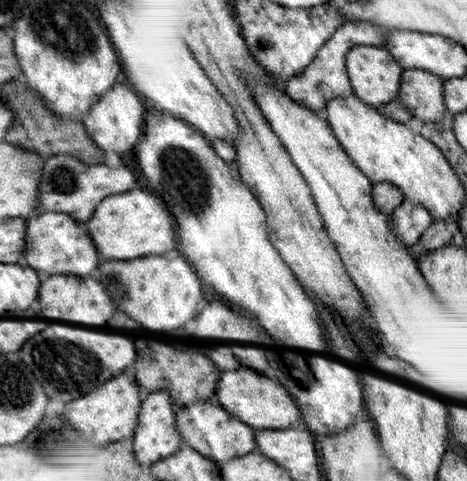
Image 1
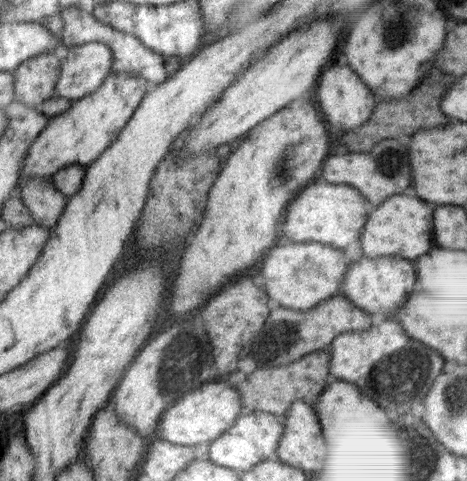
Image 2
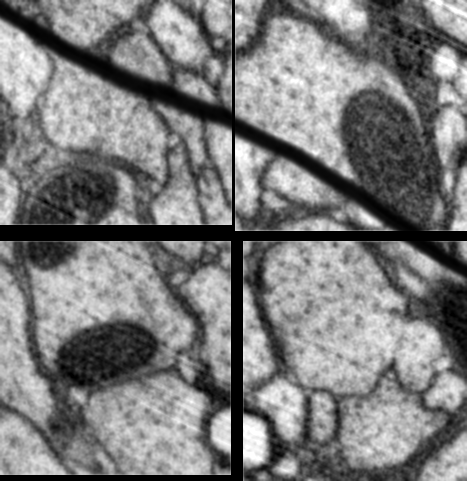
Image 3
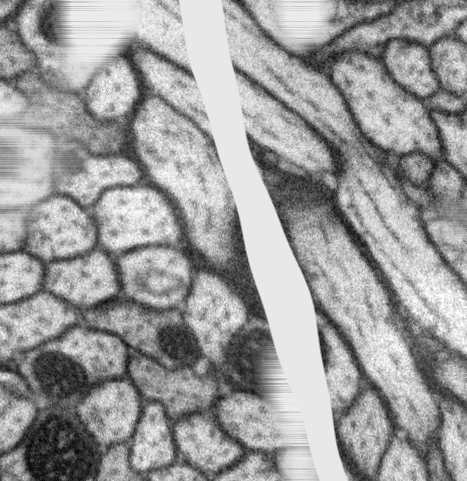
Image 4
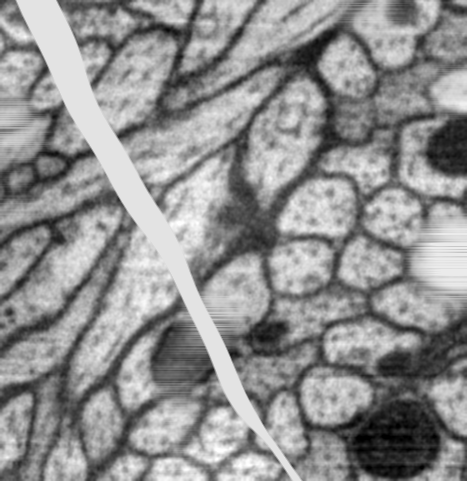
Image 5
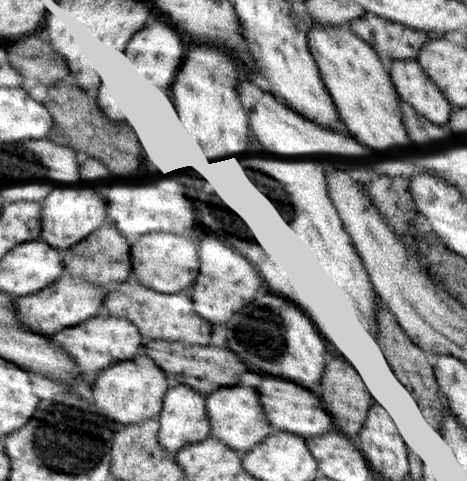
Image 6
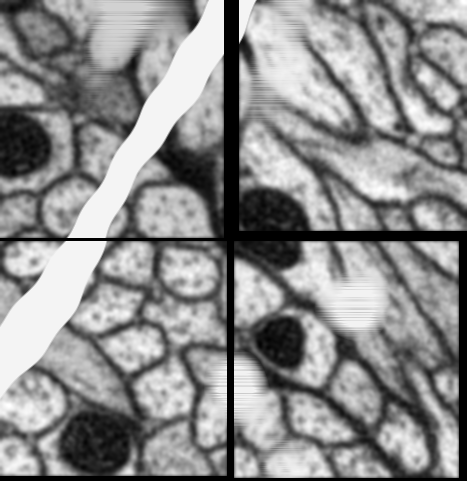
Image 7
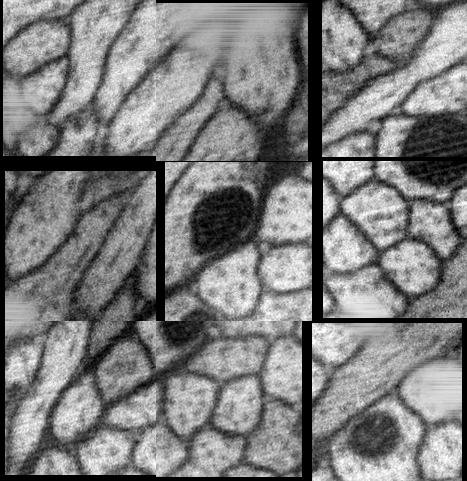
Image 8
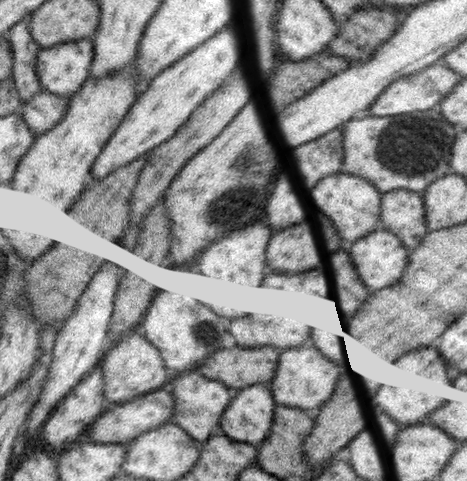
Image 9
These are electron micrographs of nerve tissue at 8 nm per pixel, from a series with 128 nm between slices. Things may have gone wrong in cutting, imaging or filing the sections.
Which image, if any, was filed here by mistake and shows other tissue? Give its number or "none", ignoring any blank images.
3

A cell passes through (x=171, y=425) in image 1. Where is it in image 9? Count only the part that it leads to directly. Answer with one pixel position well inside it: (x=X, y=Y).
(x=248, y=415)

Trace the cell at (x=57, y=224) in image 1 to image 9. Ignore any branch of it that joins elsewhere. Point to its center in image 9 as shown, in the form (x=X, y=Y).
(x=351, y=205)

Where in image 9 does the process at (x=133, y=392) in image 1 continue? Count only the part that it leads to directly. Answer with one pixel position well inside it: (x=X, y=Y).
(x=303, y=379)

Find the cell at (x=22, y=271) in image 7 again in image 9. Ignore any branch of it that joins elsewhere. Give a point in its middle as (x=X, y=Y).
(x=378, y=258)

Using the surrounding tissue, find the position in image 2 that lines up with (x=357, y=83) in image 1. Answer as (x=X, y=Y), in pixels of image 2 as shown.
(x=108, y=75)

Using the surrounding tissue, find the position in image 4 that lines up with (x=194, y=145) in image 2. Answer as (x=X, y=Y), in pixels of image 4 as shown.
(x=288, y=140)

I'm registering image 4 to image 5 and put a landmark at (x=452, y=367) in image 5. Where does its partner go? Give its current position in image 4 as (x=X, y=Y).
(x=13, y=376)

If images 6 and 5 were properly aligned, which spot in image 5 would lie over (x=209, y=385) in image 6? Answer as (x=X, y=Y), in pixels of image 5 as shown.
(x=250, y=387)

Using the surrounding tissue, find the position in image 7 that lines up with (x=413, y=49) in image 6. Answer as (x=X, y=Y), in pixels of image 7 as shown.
(x=416, y=40)

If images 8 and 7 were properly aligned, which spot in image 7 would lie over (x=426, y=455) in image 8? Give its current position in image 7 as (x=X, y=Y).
(x=45, y=460)

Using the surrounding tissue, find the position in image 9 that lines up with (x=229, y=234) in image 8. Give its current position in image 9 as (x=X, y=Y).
(x=238, y=221)

